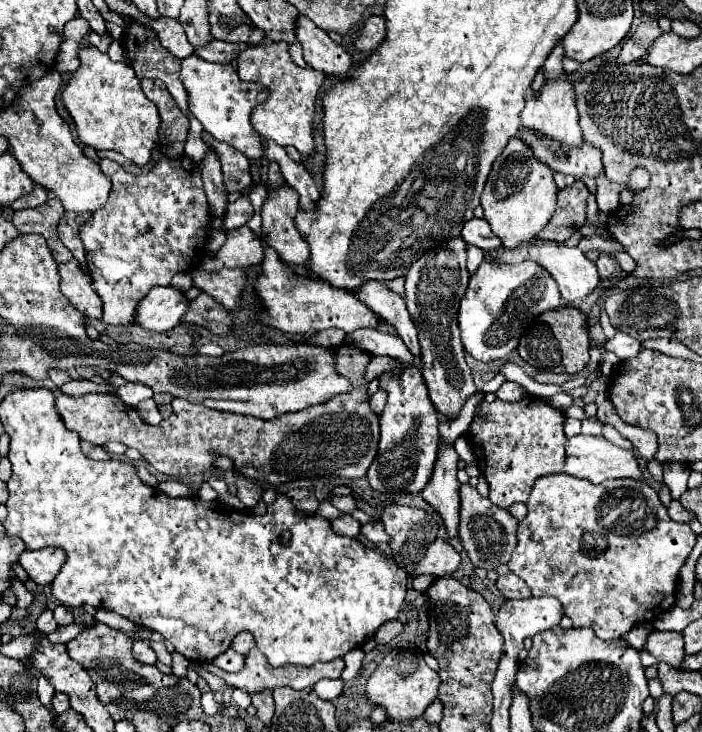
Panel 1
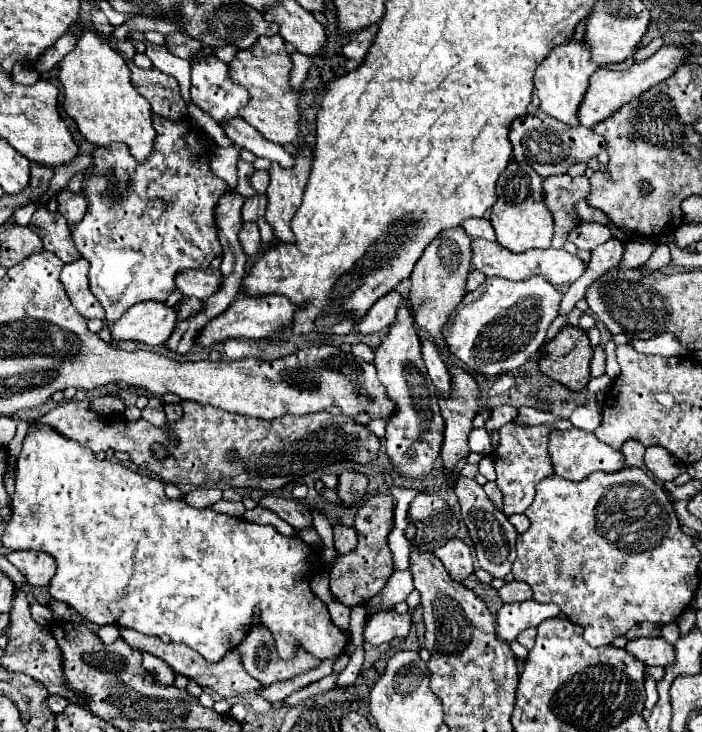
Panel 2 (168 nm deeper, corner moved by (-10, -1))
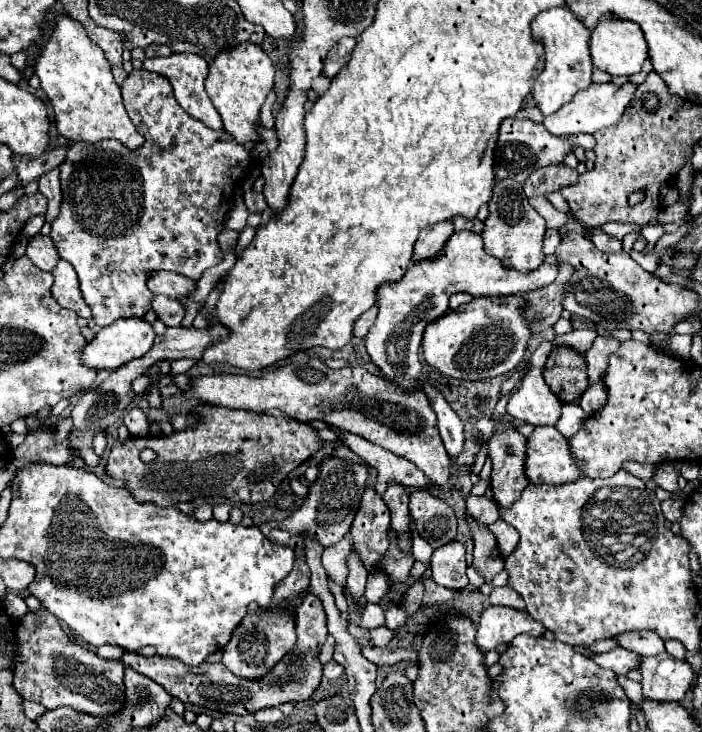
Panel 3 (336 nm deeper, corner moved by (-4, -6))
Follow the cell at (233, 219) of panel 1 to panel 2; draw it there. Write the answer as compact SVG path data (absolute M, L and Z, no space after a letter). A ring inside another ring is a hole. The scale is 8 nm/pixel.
M254 195L254 197L248 197L244 207L242 207L242 219L244 221L258 221L264 211L266 211L266 195Z

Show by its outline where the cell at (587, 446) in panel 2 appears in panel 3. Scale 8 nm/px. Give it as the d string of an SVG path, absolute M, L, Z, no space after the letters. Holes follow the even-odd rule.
M536 426L526 448L526 472L532 484L566 484L580 478L580 460L572 460L568 438L554 426Z

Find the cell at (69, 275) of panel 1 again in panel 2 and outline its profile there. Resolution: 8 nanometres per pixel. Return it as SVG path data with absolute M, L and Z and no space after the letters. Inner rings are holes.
M76 259L72 263L66 263L62 273L60 273L60 281L66 289L68 299L72 301L72 305L86 317L86 319L102 319L102 307L98 307L98 299L94 299L90 295L90 287L88 287L88 263L86 259Z

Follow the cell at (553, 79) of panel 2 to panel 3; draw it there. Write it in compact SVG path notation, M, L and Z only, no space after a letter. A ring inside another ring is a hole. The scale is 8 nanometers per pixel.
M552 8L540 12L536 20L532 20L532 34L540 38L546 50L546 66L544 72L536 78L532 88L532 98L538 104L544 116L550 116L558 108L562 108L572 96L592 84L592 60L590 60L590 34L588 28L580 24L580 18L572 16L568 8Z

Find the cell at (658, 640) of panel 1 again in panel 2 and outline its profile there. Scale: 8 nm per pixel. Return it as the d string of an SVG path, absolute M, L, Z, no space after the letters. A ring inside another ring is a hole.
M634 639L628 641L624 647L630 655L634 655L638 661L642 661L644 665L666 665L670 663L670 659L674 659L674 647L664 639Z

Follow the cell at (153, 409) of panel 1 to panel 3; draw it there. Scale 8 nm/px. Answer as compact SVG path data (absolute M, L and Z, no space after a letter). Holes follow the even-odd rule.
M134 408L134 410L130 410L126 416L124 416L124 424L126 424L126 428L130 430L130 434L134 434L134 436L144 436L144 432L148 432L148 420L146 420L146 416L144 416L144 412L142 410L138 410L138 408Z

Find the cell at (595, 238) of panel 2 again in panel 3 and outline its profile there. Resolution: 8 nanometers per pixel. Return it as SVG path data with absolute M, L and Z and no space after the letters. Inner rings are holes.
M548 228L546 238L544 238L544 254L554 254L554 250L560 246L560 232L556 229Z

